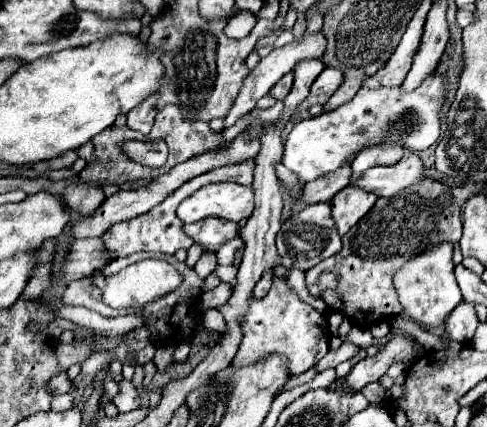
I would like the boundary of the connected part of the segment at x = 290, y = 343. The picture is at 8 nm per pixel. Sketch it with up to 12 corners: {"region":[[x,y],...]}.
{"region":[[283,277],[241,317],[233,367],[271,355],[305,373],[329,351],[327,317]]}

